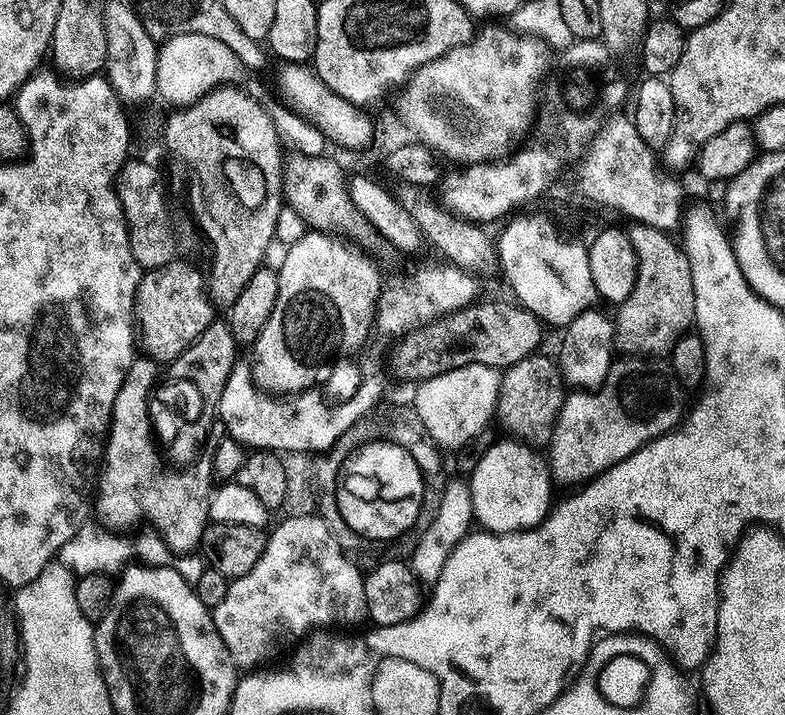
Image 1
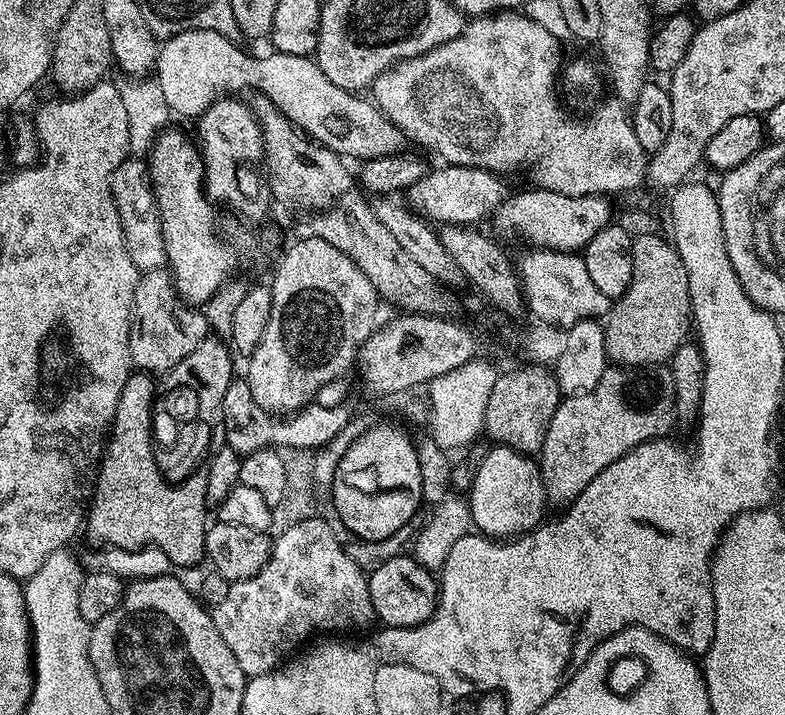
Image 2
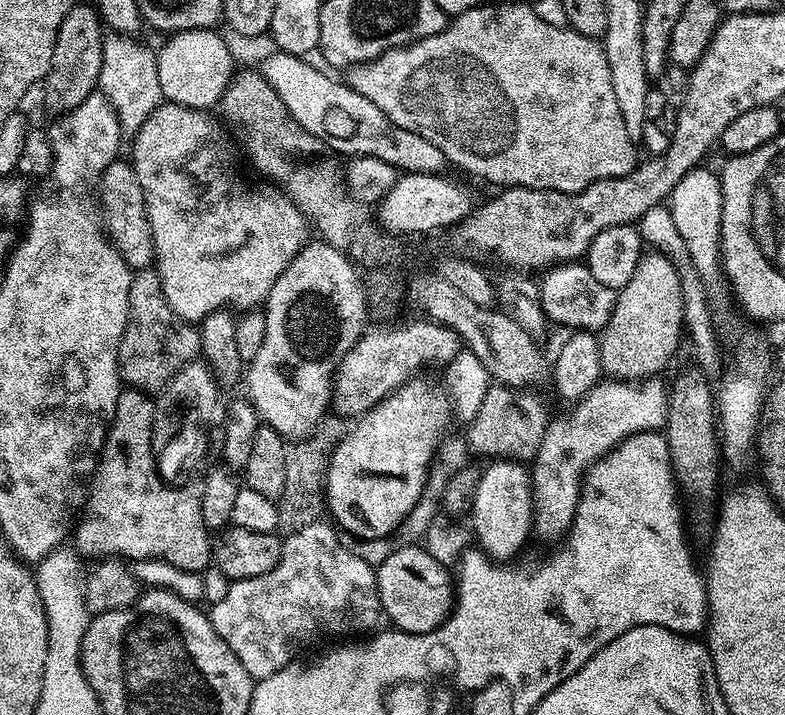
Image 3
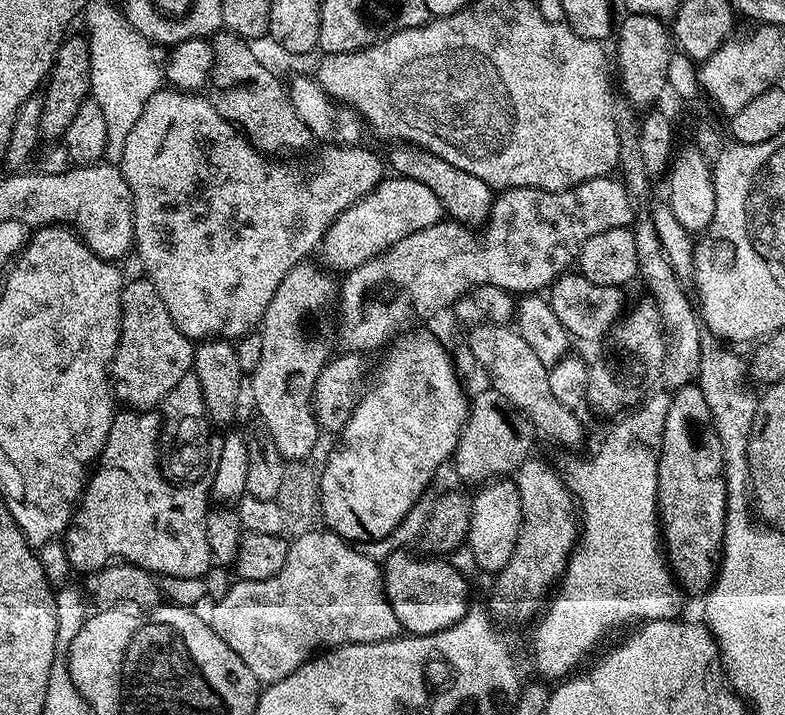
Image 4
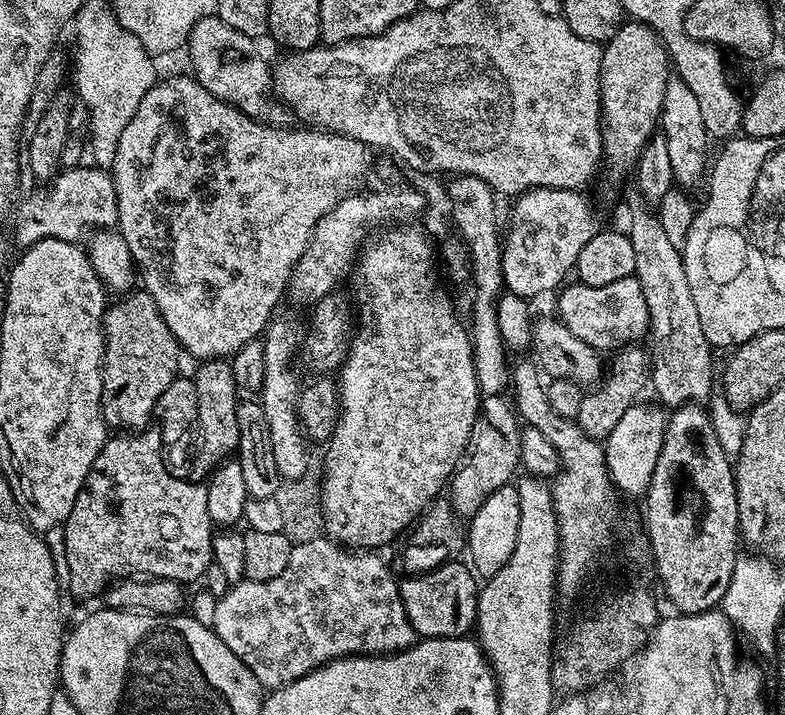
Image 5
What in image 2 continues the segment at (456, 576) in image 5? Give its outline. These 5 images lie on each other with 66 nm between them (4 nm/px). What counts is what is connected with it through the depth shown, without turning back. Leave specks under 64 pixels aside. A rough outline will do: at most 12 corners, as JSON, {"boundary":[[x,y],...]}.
{"boundary":[[411,555],[368,576],[376,620],[413,628],[432,617],[438,580]]}

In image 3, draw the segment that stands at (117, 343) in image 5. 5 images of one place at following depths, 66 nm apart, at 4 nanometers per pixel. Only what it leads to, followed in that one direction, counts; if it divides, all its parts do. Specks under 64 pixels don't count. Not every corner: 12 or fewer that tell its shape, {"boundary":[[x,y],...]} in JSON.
{"boundary":[[160,276],[130,282],[120,379],[149,394],[200,356]]}

